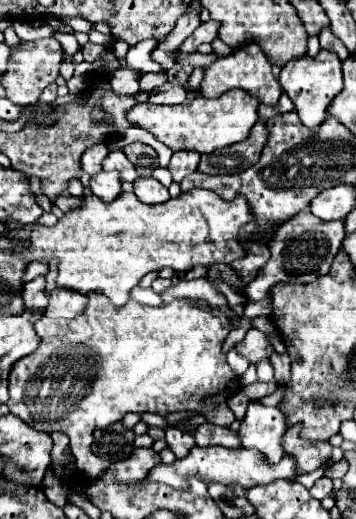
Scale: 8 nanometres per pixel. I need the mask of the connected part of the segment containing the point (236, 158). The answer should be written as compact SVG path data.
M257 120L257 124L251 130L251 136L243 140L241 144L233 144L221 152L213 152L209 156L201 156L199 172L203 174L235 174L249 166L253 166L263 146L267 144L267 128L263 120Z

